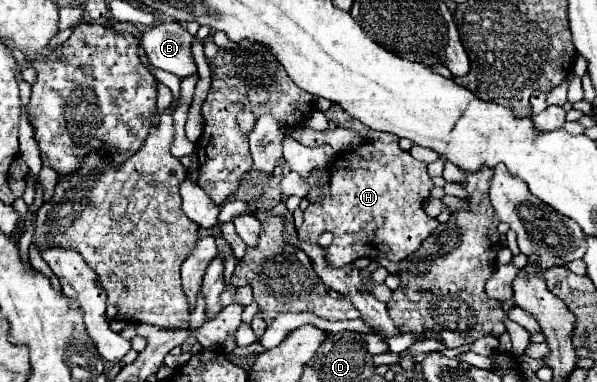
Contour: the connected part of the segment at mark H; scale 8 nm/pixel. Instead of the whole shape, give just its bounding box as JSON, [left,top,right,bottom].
[297,104,439,274]

